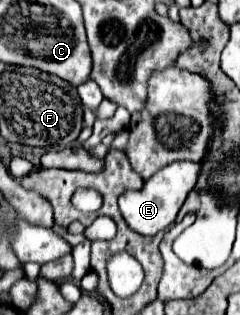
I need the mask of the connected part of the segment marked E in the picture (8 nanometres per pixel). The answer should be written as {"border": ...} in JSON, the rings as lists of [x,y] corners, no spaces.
{"border":[[[176,161],[170,163],[166,167],[162,167],[158,173],[154,173],[142,189],[138,191],[126,191],[120,195],[120,211],[128,223],[130,229],[134,229],[136,233],[144,235],[144,237],[152,237],[158,231],[168,229],[170,225],[176,223],[176,215],[188,195],[188,191],[192,191],[196,179],[200,173],[200,163],[192,163],[192,161]]]}

